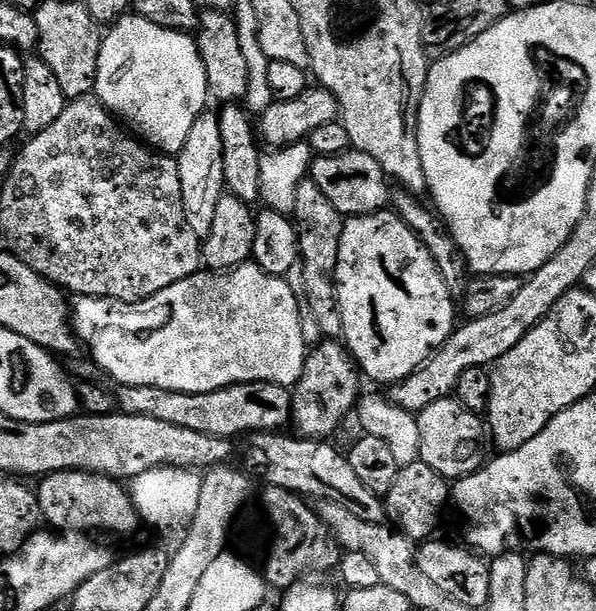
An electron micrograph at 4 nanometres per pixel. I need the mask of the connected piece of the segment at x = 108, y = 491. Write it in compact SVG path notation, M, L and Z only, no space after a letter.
M68 470L50 472L38 484L41 485L35 488L37 504L41 508L44 523L54 529L129 532L139 524L133 497L123 487L122 481L112 480L110 476L101 476L98 472Z

